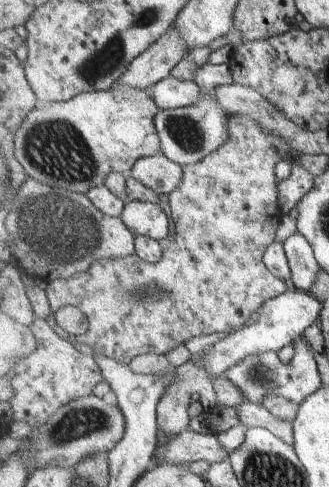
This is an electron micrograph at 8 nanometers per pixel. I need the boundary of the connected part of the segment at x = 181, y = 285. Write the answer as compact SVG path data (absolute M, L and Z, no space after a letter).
M246 113L236 114L230 118L230 138L218 150L209 154L197 165L188 165L184 168L184 176L181 185L169 195L169 202L171 208L171 217L175 223L175 235L172 241L167 239L161 242L163 248L163 258L159 263L153 265L142 261L137 255L120 257L115 259L102 259L99 264L92 265L86 274L79 274L69 279L59 279L56 281L48 281L43 283L45 294L49 298L51 304L51 314L46 318L49 326L65 340L73 339L75 342L87 343L94 351L104 353L111 356L113 359L119 360L121 363L131 363L136 357L140 355L147 355L150 353L158 353L159 355L171 352L173 348L177 348L180 344L184 345L187 340L192 337L203 336L205 334L228 334L235 331L240 326L244 326L249 322L249 318L259 311L265 302L273 298L286 294L292 285L282 279L276 278L264 263L264 255L275 243L277 238L277 228L283 220L285 212L280 206L280 199L278 198L278 183L277 176L275 176L275 166L281 160L294 160L296 151L281 138L275 134L266 133L260 122L257 119L249 117Z

